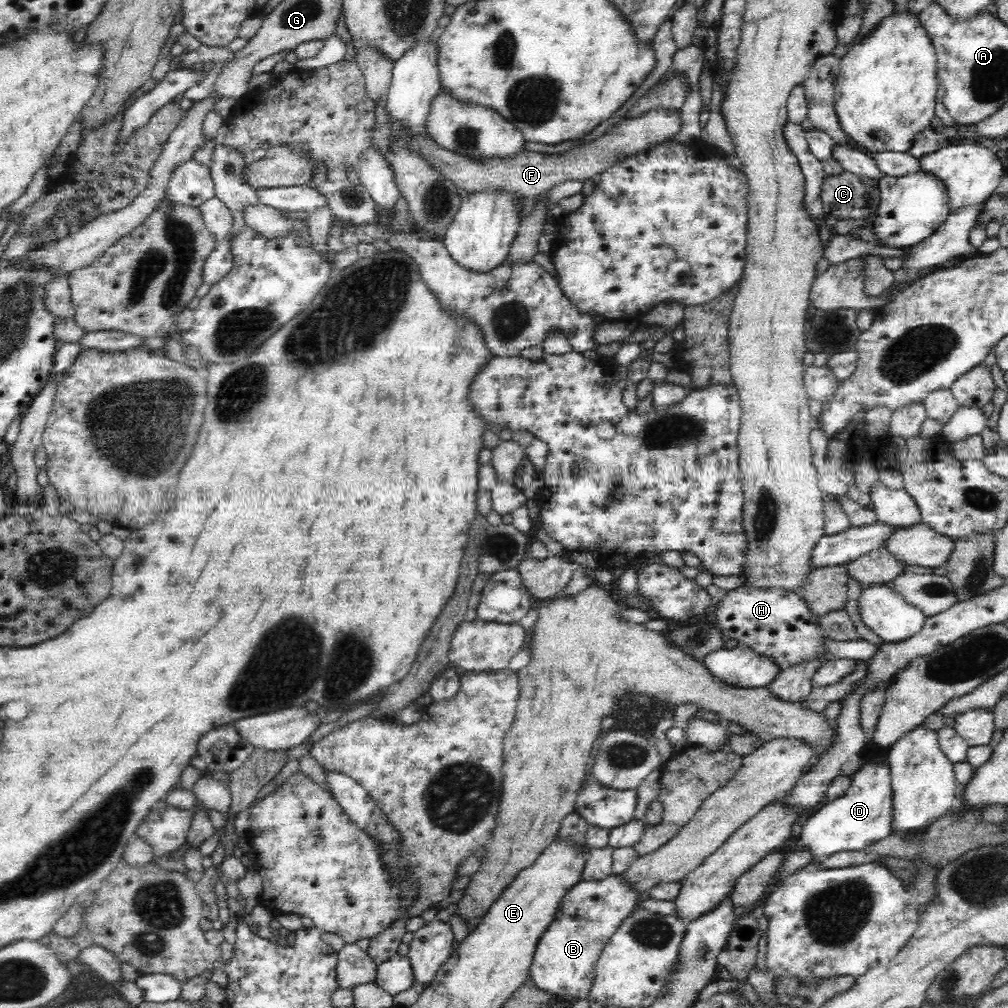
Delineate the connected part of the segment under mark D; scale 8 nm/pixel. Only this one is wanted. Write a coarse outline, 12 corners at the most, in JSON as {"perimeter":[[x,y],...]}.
{"perimeter":[[866,763],[808,818],[813,856],[862,851],[893,832],[888,765]]}

